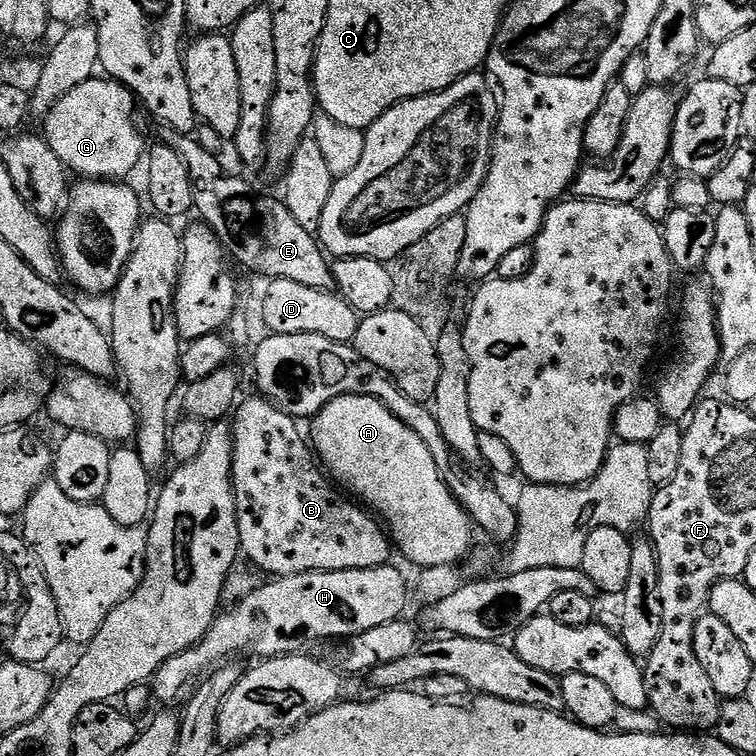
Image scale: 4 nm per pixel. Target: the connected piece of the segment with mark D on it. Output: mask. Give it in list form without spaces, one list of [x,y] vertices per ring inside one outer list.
[[[274,280],[267,285],[264,301],[260,304],[260,316],[268,327],[269,333],[282,334],[322,334],[330,338],[330,342],[352,344],[360,325],[361,313],[353,310],[335,291],[314,290],[310,286],[302,286],[299,282]]]

